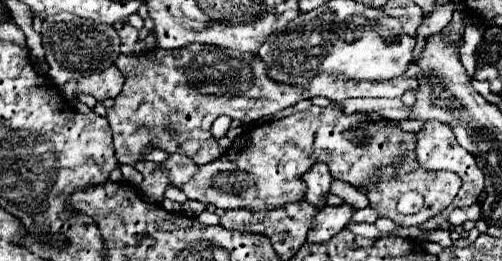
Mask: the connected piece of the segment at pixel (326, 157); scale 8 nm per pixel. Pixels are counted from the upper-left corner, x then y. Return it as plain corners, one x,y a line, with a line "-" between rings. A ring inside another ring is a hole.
330,103
328,107
312,105
280,121
248,129
244,135
234,139
230,149
220,159
200,165
196,175
180,189
188,199
210,203
224,211
280,209
288,203
304,199
306,181
302,179
302,175
310,171
310,167
316,161
320,161
328,165
332,179
346,181
356,189
360,189
362,193
366,193
366,197
370,199
370,207
376,209
382,217
402,223
402,227
412,227
424,223
426,219
446,209
462,186
462,181
456,173
422,169
416,161
414,145
416,145
414,133
402,131
388,119
372,121
368,113
346,115
342,103
-
360,125
374,125
370,127
372,133
366,137
366,141
340,143
340,133
348,133
354,139
354,133
360,129
-
390,145
394,151
400,153
390,153
-
406,191
418,191
426,199
424,209
412,215
412,219
400,215
396,209
398,197

